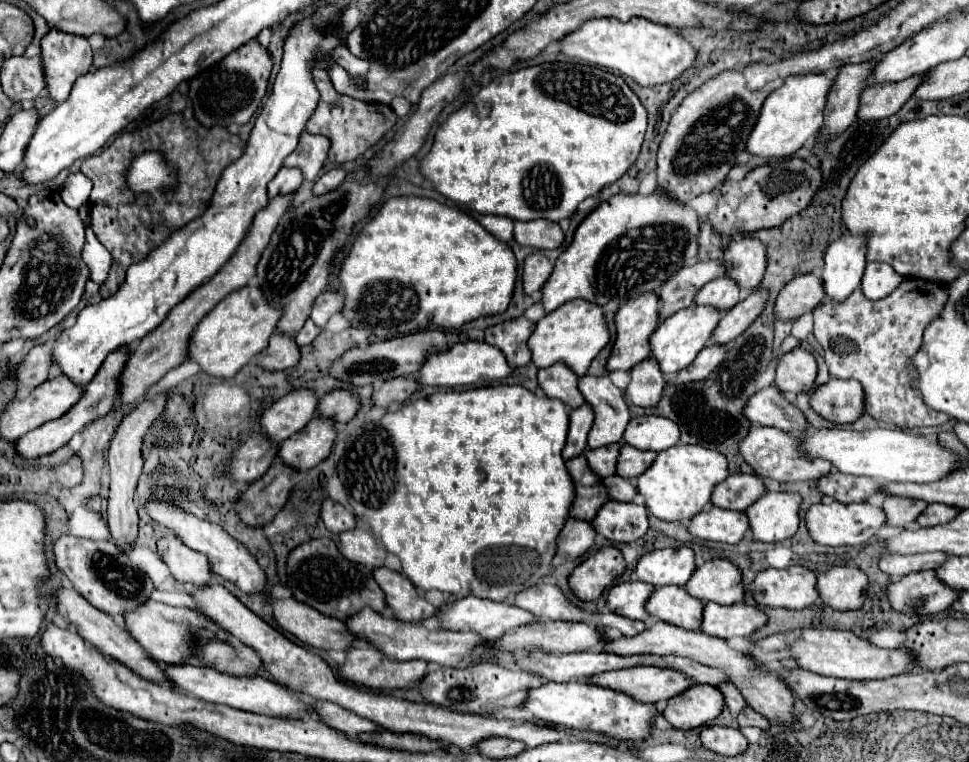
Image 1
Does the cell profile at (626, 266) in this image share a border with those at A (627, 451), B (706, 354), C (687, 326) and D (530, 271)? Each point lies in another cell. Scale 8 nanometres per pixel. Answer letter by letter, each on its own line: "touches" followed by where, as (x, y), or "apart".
A: apart
B: apart
C: apart
D: touches (549, 277)

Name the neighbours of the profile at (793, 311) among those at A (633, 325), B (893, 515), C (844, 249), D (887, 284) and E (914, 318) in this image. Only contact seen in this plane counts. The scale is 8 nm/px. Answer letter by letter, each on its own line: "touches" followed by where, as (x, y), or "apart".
A: apart
B: apart
C: touches (823, 286)
D: apart
E: touches (818, 305)

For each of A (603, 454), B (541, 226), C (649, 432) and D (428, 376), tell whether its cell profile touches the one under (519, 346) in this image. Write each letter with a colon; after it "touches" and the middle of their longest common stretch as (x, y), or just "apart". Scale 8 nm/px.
A: apart
B: apart
C: apart
D: touches (500, 351)

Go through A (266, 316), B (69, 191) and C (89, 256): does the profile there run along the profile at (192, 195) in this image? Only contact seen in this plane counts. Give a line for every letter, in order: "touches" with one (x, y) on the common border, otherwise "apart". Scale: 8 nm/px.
A: apart
B: touches (91, 182)
C: touches (100, 243)

